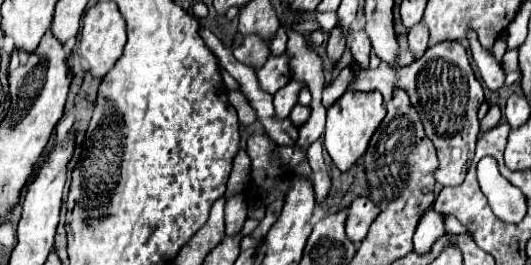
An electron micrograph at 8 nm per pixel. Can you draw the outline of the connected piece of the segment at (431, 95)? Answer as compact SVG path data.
M440 42L424 52L414 64L404 68L390 68L380 64L376 70L358 70L348 90L352 92L372 92L378 90L384 96L384 102L392 98L394 88L404 88L410 96L412 106L418 110L426 136L434 142L440 168L436 172L438 184L442 186L460 186L464 182L468 162L474 158L474 148L480 132L478 108L484 102L482 84L476 80L474 70L468 62L466 48L458 42Z

